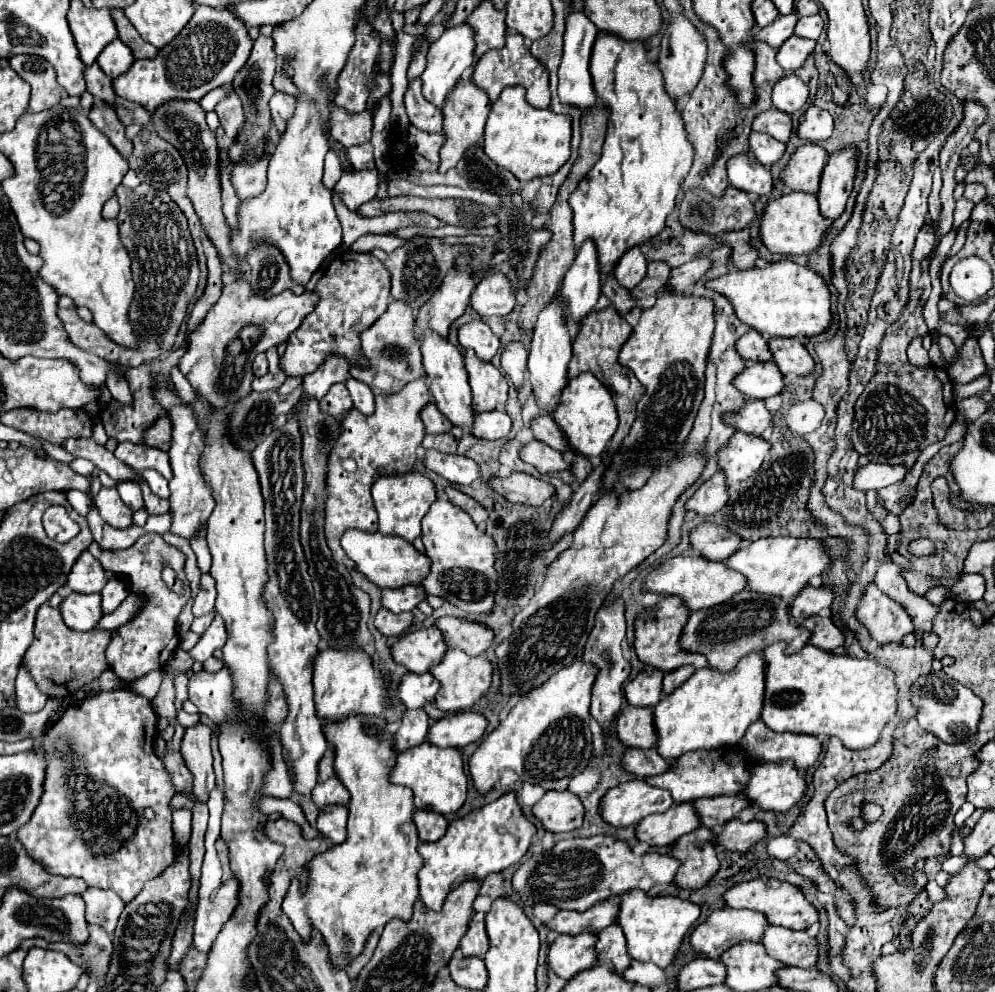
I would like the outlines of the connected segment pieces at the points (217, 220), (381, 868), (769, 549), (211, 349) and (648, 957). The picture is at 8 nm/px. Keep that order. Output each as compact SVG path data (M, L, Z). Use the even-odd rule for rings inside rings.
M170 100L158 106L152 114L152 126L160 138L170 142L180 154L188 168L188 198L200 218L202 230L208 240L218 248L218 256L224 268L232 274L238 274L238 258L230 248L230 226L226 224L226 216L222 212L222 198L220 198L220 148L214 132L208 128L204 110L198 102L190 100Z
M350 716L342 722L326 724L324 726L326 740L334 744L336 748L336 774L340 776L342 784L350 792L350 818L348 818L348 838L332 846L330 850L314 856L306 864L308 882L304 892L300 892L300 880L294 878L284 902L282 910L290 918L296 932L302 936L304 942L310 942L312 930L318 930L322 934L324 944L328 946L330 964L334 968L346 970L348 964L360 956L364 950L364 944L372 932L378 932L384 928L392 918L410 920L412 918L412 906L418 900L418 870L422 868L422 858L416 852L418 846L418 832L412 822L412 792L410 788L394 786L386 780L390 776L390 766L394 766L396 752L392 748L392 734L386 730L386 720L380 716Z
M762 538L750 542L726 558L726 566L746 576L746 588L756 594L770 594L778 598L792 600L798 592L808 586L808 580L820 576L830 560L822 550L822 544L812 538Z
M234 280L224 286L220 300L210 308L200 326L190 332L186 338L186 352L180 358L180 372L188 378L194 392L204 398L204 402L214 408L234 406L238 400L252 392L252 360L256 354L266 352L272 346L278 346L288 340L288 336L302 324L318 302L314 292L304 292L296 296L292 290L284 290L276 296L264 298L254 294L248 282ZM254 324L260 326L258 340L248 346L246 328Z
M630 890L618 896L618 916L616 922L622 926L628 940L628 956L642 962L652 962L660 968L672 964L684 934L700 916L700 908L688 900L674 896L650 896L642 890Z

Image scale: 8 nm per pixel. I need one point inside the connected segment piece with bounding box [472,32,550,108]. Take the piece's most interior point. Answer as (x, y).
(511, 65)

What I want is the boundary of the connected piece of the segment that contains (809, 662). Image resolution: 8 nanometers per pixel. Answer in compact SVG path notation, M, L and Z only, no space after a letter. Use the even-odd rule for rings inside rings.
M770 644L762 650L766 668L762 722L774 732L836 736L850 750L872 746L896 712L894 672L870 658L858 660L842 652L822 652L810 644L786 656L784 646Z

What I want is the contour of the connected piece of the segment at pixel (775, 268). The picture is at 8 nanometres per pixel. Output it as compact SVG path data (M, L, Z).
M778 260L766 268L730 270L728 274L706 282L706 288L726 296L734 314L764 338L772 336L818 336L832 322L830 292L826 282L808 266L792 260Z

